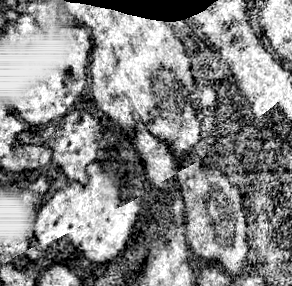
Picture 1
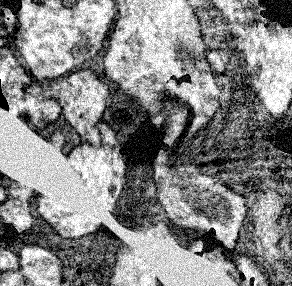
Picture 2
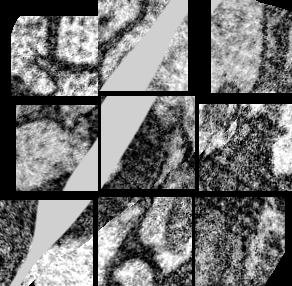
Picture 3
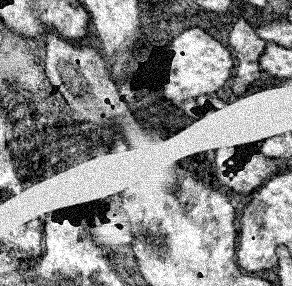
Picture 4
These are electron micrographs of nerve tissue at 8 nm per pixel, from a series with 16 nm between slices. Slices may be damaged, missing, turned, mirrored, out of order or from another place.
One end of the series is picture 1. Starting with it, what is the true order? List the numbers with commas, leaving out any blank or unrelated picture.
1, 3, 4, 2

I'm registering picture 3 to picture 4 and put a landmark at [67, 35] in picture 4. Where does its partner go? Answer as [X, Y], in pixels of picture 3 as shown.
[149, 268]

